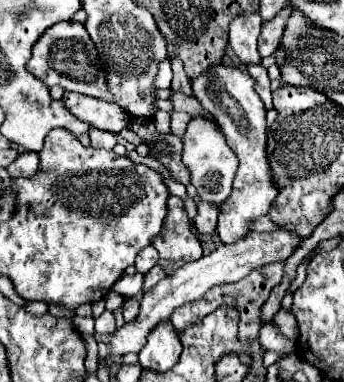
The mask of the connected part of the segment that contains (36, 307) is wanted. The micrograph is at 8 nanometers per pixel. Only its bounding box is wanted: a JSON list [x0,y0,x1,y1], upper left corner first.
[23,301,48,316]

